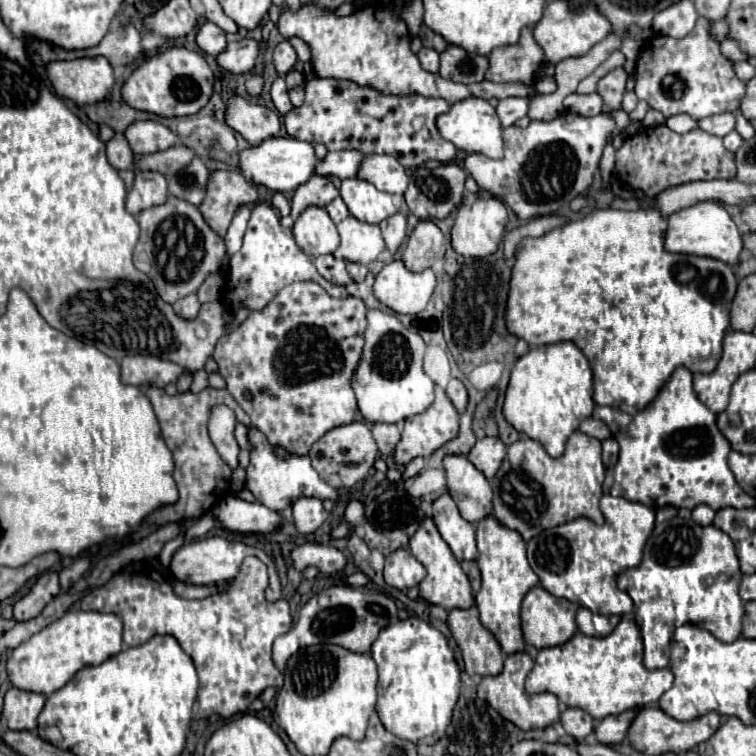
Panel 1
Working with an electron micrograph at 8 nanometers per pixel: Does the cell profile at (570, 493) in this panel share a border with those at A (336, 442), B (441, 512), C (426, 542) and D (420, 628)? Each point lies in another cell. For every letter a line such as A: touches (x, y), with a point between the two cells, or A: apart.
A: apart
B: apart
C: apart
D: apart

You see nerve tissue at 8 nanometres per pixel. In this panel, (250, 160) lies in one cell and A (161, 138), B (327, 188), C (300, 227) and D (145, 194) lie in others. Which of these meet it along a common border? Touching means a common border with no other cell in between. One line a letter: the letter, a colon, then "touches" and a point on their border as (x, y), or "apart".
A: apart
B: touches (302, 182)
C: apart
D: apart

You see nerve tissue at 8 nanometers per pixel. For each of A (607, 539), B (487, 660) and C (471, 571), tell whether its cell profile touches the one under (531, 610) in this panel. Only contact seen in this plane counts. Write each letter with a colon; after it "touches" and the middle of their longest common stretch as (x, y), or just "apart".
A: touches (557, 596)
B: apart
C: apart

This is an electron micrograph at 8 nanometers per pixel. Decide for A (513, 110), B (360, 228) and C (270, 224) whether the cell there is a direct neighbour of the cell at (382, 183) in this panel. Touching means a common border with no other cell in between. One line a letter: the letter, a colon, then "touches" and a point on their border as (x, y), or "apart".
A: apart
B: apart
C: apart

